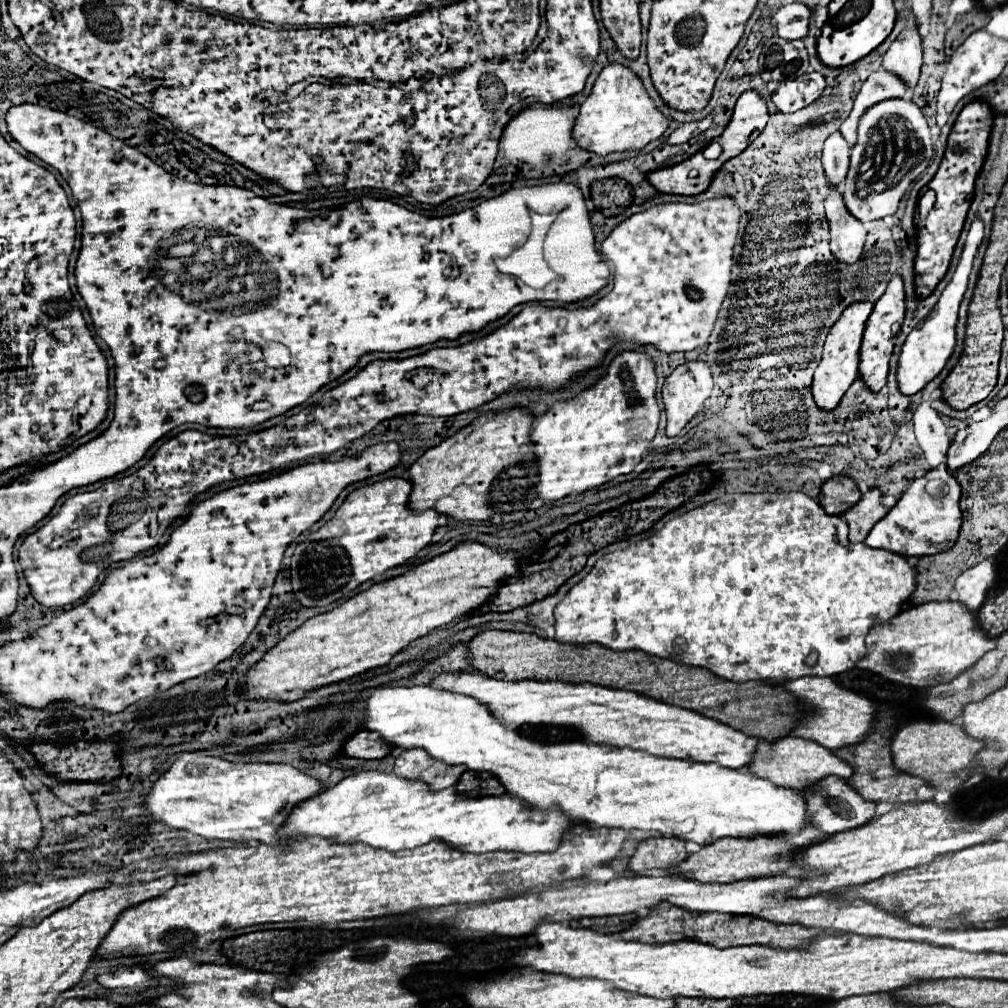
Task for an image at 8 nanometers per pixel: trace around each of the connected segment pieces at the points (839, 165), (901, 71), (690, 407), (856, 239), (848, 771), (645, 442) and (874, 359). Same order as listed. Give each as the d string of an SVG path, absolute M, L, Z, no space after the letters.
M834 131L824 141L824 151L822 151L822 165L830 179L830 185L840 185L844 181L850 161L848 157L850 157L850 147L846 145L846 139L838 131Z
M918 25L906 27L884 53L882 67L898 75L908 87L914 87L922 67L922 37Z
M688 361L672 371L662 387L662 401L668 415L666 433L678 435L682 427L702 409L714 385L712 367L706 361Z
M830 189L826 205L826 219L830 223L830 249L838 261L854 263L860 259L868 231L862 221L850 217L840 189Z
M784 737L782 741L774 741L774 743L762 739L762 745L758 745L758 753L754 753L754 761L746 765L746 771L762 779L768 779L778 787L790 787L796 791L806 789L828 775L836 775L842 779L848 779L852 775L852 767L846 761L838 759L830 749L798 737Z
M622 351L618 353L610 365L606 375L596 381L592 387L584 389L576 397L568 401L556 401L544 415L540 415L534 423L532 439L536 443L538 457L538 497L548 501L562 499L570 493L582 493L592 487L600 487L602 483L634 471L640 463L642 455L648 451L650 441L658 429L660 407L656 401L656 365L654 359L644 351Z
M894 275L886 287L886 293L876 301L874 311L868 319L866 331L864 331L864 341L862 341L862 349L860 349L860 377L864 379L864 383L874 389L880 391L886 385L886 377L888 377L888 361L892 357L894 351L894 341L896 335L900 331L900 325L904 321L904 313L906 313L906 295L904 295L904 281L900 275Z

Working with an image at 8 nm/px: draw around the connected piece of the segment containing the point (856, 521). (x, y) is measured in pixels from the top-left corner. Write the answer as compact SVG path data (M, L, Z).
M872 487L862 495L862 499L856 505L852 505L844 513L844 519L850 525L850 541L854 543L864 541L870 529L876 525L876 521L880 521L888 513L888 509L882 505L880 499L882 499L880 489Z

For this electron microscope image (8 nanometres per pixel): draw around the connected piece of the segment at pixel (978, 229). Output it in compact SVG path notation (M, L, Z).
M974 219L966 237L966 245L962 251L962 259L958 263L958 273L962 273L962 279L952 279L946 289L942 291L938 303L934 305L934 309L928 313L928 317L918 323L910 335L906 337L906 343L902 347L900 359L898 359L898 387L904 395L914 395L916 391L920 391L926 383L930 383L946 365L946 361L950 359L950 355L954 353L956 347L956 323L958 323L958 309L962 303L962 297L966 293L966 285L968 285L968 277L972 271L972 261L978 253L978 247L984 239L984 223L982 219Z

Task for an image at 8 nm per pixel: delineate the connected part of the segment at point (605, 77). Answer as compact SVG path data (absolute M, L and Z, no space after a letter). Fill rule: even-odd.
M610 63L598 75L590 97L580 105L580 115L572 129L576 143L598 155L608 155L612 151L644 149L650 141L658 139L670 121L660 113L656 103L644 89L642 79L626 65Z

